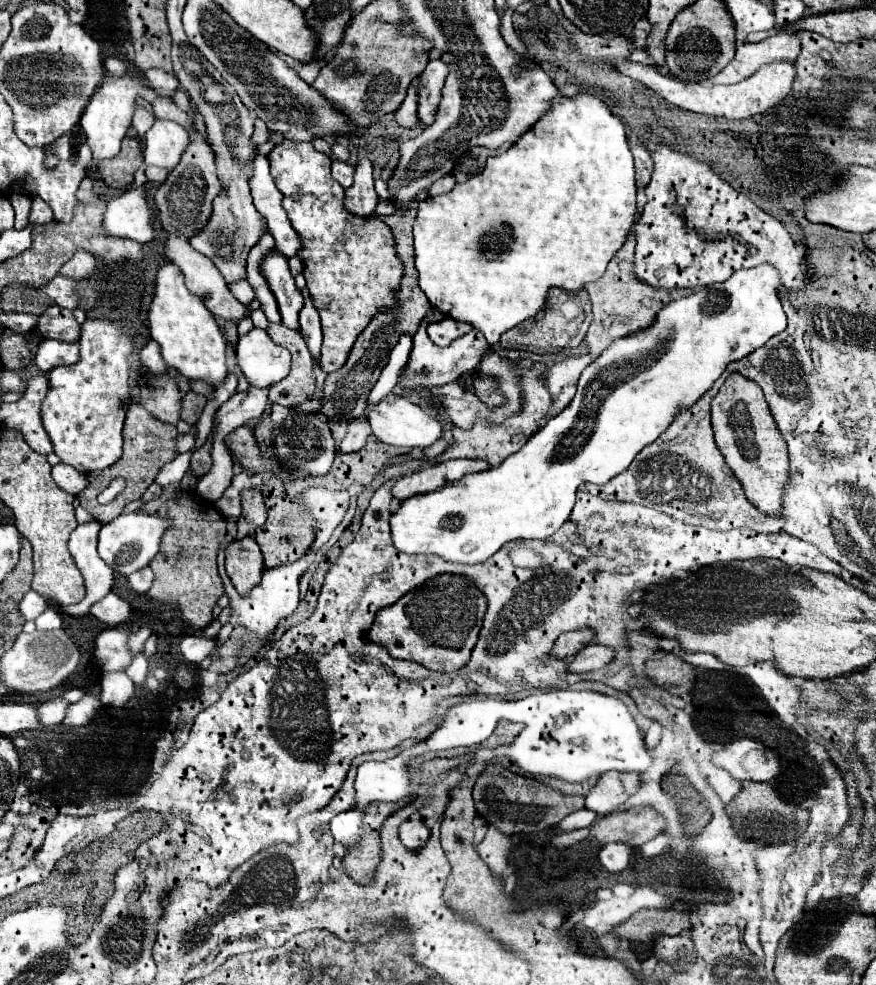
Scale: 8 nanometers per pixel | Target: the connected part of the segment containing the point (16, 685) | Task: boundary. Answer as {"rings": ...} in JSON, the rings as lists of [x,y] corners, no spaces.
{"rings":[[[53,630],[53,632],[21,632],[15,640],[15,646],[5,652],[1,660],[1,682],[15,690],[15,692],[47,692],[59,686],[63,680],[67,680],[77,664],[79,664],[79,650],[73,644],[73,640],[65,634],[65,630]]]}

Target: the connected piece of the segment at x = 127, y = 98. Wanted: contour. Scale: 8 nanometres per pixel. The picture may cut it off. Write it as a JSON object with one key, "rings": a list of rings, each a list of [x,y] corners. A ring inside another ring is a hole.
{"rings":[[[127,72],[127,76],[123,78],[115,78],[111,74],[105,76],[103,84],[97,88],[97,92],[93,94],[91,102],[87,104],[83,116],[81,116],[81,128],[87,136],[87,144],[93,152],[93,158],[89,162],[91,168],[95,168],[101,160],[107,160],[107,158],[113,158],[119,154],[119,148],[121,148],[121,140],[125,138],[129,126],[131,126],[131,118],[133,118],[133,110],[135,110],[135,98],[137,96],[143,96],[151,106],[153,111],[159,118],[167,118],[167,120],[173,120],[177,124],[181,124],[189,134],[191,134],[192,123],[189,120],[189,116],[179,110],[175,106],[175,102],[171,98],[163,98],[163,96],[157,96],[151,88],[147,88],[141,78],[133,76],[131,72]],[[105,140],[105,142],[103,142]]]}

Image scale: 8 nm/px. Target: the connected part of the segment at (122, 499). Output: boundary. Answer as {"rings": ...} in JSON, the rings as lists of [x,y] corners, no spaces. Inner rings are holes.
{"rings":[[[131,404],[127,410],[127,418],[125,418],[125,426],[123,426],[123,456],[109,466],[107,470],[99,470],[99,472],[91,472],[87,474],[89,478],[89,486],[79,494],[79,502],[81,506],[101,524],[111,522],[113,518],[117,518],[123,508],[129,502],[139,500],[145,490],[151,486],[151,482],[157,478],[157,472],[169,464],[171,460],[177,458],[177,450],[175,450],[175,438],[177,438],[177,428],[173,424],[165,424],[159,422],[157,418],[153,418],[143,406],[139,404]],[[115,478],[123,478],[125,480],[125,490],[109,504],[99,504],[97,502],[97,494],[103,492]]]}

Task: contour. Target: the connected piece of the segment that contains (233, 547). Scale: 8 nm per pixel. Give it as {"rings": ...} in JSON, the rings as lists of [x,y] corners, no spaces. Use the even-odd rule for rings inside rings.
{"rings":[[[241,538],[233,540],[225,548],[225,570],[233,582],[233,586],[247,594],[253,586],[261,582],[263,572],[263,556],[255,542],[255,538]]]}

